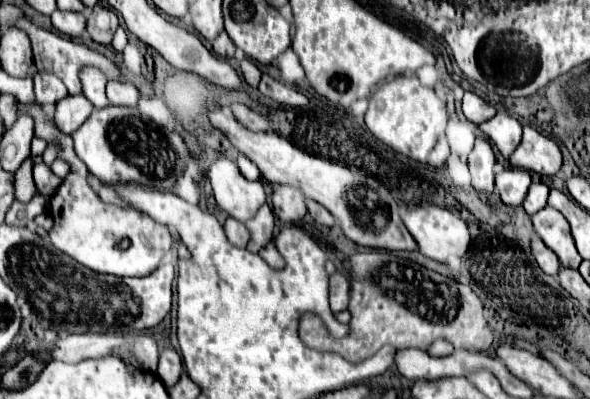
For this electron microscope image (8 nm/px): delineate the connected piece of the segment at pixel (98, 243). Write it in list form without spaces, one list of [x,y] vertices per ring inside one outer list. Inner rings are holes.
[[[19,103],[17,113],[27,113],[35,121],[35,137],[45,139],[47,143],[57,143],[59,147],[57,159],[67,161],[71,167],[55,195],[49,199],[49,211],[53,217],[53,229],[49,231],[51,243],[69,257],[73,257],[75,261],[79,261],[81,265],[91,267],[91,271],[111,273],[117,277],[145,277],[153,273],[159,267],[163,255],[173,245],[169,229],[141,211],[123,211],[115,205],[103,203],[87,181],[89,171],[75,155],[71,135],[61,133],[49,121],[39,103],[31,105]]]

